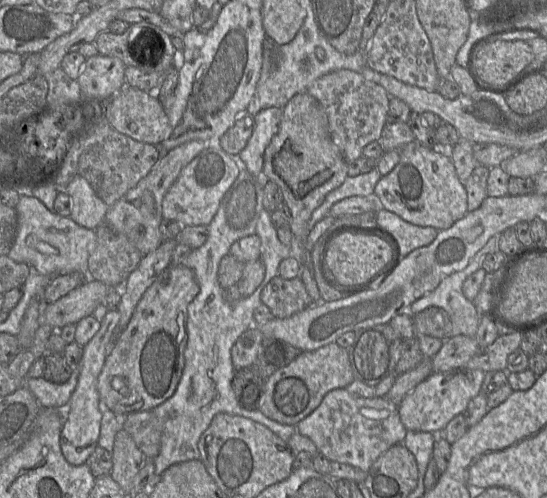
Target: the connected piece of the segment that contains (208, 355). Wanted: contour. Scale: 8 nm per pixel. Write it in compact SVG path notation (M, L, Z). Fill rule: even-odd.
M239 158L238 169L238 177L223 197L208 225L207 241L181 262L181 265L193 271L200 291L187 308L185 365L180 382L169 399L152 409L163 428L160 452L153 459L157 475L162 475L173 464L200 460L199 439L214 416L219 413L249 418L266 426L285 442L296 432L296 426L273 421L259 410L248 411L242 408L232 387L236 371L231 357L232 347L238 338L254 325L253 314L261 304L261 292L272 278L278 276L281 261L293 255L293 247L282 244L277 238L271 213L264 209L264 179L253 176ZM253 234L257 234L261 241L260 259L265 266L264 279L252 295L229 303L224 299L224 289L218 282L219 264L222 258L229 254L234 242Z

